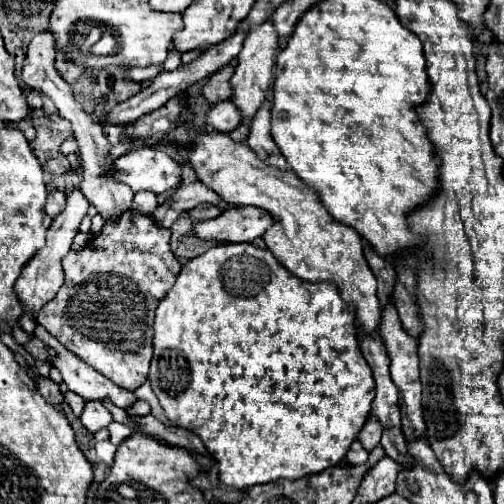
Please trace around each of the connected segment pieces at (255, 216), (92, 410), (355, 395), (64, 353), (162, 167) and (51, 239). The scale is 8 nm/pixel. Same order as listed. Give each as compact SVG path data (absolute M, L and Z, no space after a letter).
M256 206L230 208L218 218L202 220L194 224L194 236L200 240L220 240L220 242L254 242L260 238L272 218L266 210Z
M86 402L86 408L84 408L80 420L86 426L86 430L98 432L112 422L112 414L104 408L102 402Z
M218 244L212 246L202 256L190 260L178 274L176 284L170 288L166 298L160 300L156 308L156 322L154 322L154 356L150 364L150 384L154 394L158 396L166 416L176 424L190 432L194 432L208 452L220 464L220 482L234 486L234 488L250 488L256 484L276 482L280 478L298 480L310 474L320 474L330 466L336 466L350 444L356 440L358 432L362 430L368 412L374 400L374 378L368 362L364 360L358 338L356 338L356 324L354 324L354 306L346 304L340 298L338 286L330 282L304 282L292 276L268 248L258 248L252 244Z
M36 326L34 334L56 350L58 358L56 358L54 366L62 372L62 378L64 378L68 390L80 394L86 400L108 398L112 404L116 404L120 408L128 408L138 400L134 396L134 392L128 392L128 390L116 386L112 380L108 380L106 376L102 376L94 368L90 368L86 362L82 362L76 354L72 354L62 344L58 344L58 340L50 332L46 332L46 328Z
M140 148L114 160L116 180L128 184L134 192L150 190L162 194L176 190L182 182L182 168L160 148Z
M74 188L72 192L66 192L66 208L58 214L58 218L52 220L52 226L46 232L46 246L22 268L22 272L20 272L20 276L14 284L14 290L20 296L22 306L24 306L26 312L36 314L42 308L42 304L50 302L56 296L58 288L62 286L64 274L62 274L62 264L60 262L70 252L72 240L80 230L80 222L84 220L86 212L88 212L88 206L90 206L88 200L82 196L82 192L78 188Z

